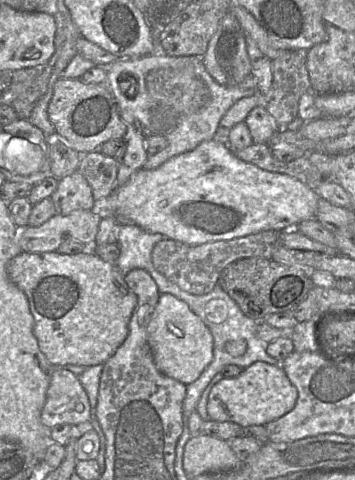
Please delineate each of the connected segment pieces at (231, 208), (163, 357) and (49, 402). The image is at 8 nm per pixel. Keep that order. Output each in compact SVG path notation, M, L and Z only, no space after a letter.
M218 127L217 134L214 136L214 139L200 143L194 150L176 155L156 169L142 168L138 170L125 184L118 186L110 196L95 201L92 211L100 214L103 218L105 216L114 216L118 223L132 223L147 232L161 234L170 240L175 240L187 245L201 245L208 242L232 240L262 231L273 230L283 232L295 229L300 222L310 220L315 217L319 199L320 197L314 190L308 188L299 180L288 175L263 170L253 164L244 162L237 158L229 146L225 143L225 135L221 135Z
M161 294L147 327L147 338L157 369L185 385L195 382L214 357L214 339L209 328L188 307L171 294Z
M54 367L41 413L42 423L52 429L60 424L75 426L93 419L90 401L79 377L66 368Z

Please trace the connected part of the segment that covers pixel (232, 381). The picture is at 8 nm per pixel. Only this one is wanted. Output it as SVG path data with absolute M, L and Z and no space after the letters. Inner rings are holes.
M258 361L235 378L223 378L211 390L207 412L210 420L233 422L241 427L267 425L290 411L297 403L298 391L282 367Z

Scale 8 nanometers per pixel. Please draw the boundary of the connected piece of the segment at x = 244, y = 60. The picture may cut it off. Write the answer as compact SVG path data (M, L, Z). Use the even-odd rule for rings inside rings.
M231 11L225 13L209 40L203 62L210 76L223 86L236 86L251 75L245 33Z

